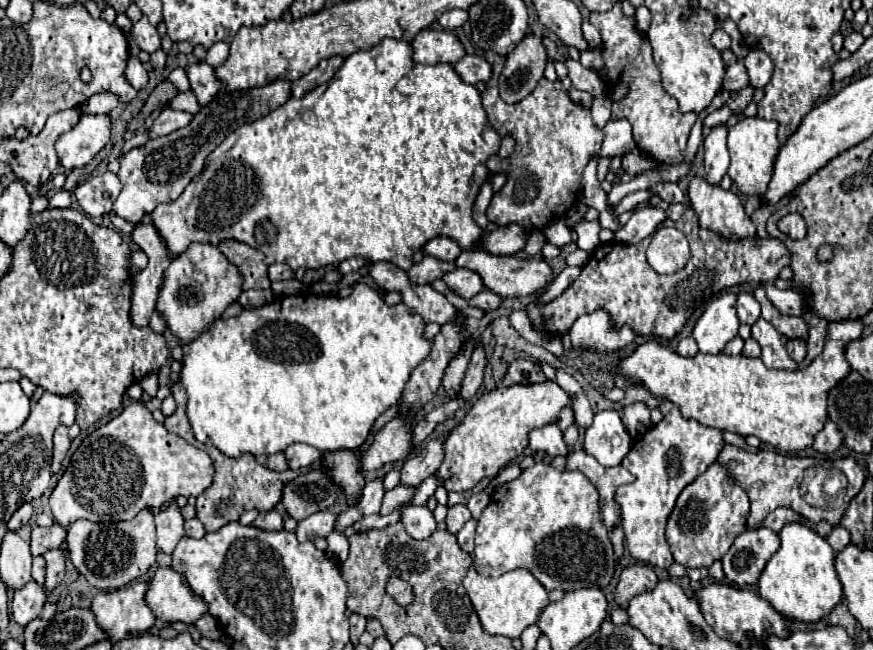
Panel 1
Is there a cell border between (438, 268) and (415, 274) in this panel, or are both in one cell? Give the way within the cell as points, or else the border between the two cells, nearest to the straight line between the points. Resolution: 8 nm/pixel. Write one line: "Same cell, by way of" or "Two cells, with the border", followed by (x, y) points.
Same cell, by way of (425, 267)

